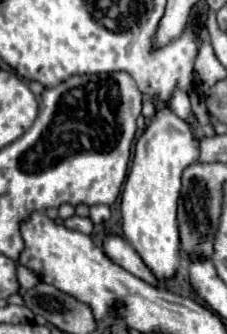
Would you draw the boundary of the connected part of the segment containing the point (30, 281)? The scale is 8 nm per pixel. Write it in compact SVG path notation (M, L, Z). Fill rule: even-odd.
M18 266L18 282L20 282L20 286L22 286L24 290L30 290L30 288L34 288L34 286L38 284L38 278L36 278L34 272L30 272L28 268Z

